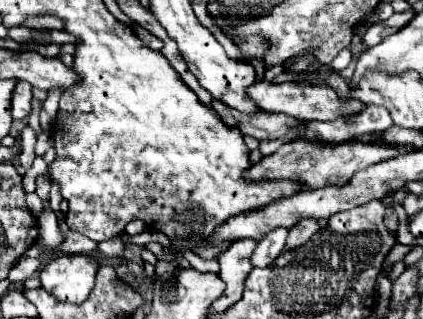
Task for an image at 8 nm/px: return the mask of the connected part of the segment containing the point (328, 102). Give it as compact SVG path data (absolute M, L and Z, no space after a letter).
M256 81L252 83L252 87L246 91L250 95L250 99L254 99L254 103L262 109L262 111L268 111L268 113L286 113L286 115L292 115L292 117L298 117L298 119L304 119L304 121L310 121L310 119L318 119L318 121L334 121L342 115L352 115L352 113L360 113L366 105L362 105L358 99L348 99L348 101L340 101L338 95L326 87L326 85L314 85L314 87L308 87L308 85L294 85L294 83L278 83L278 85L272 85L272 83L264 83L264 81Z

